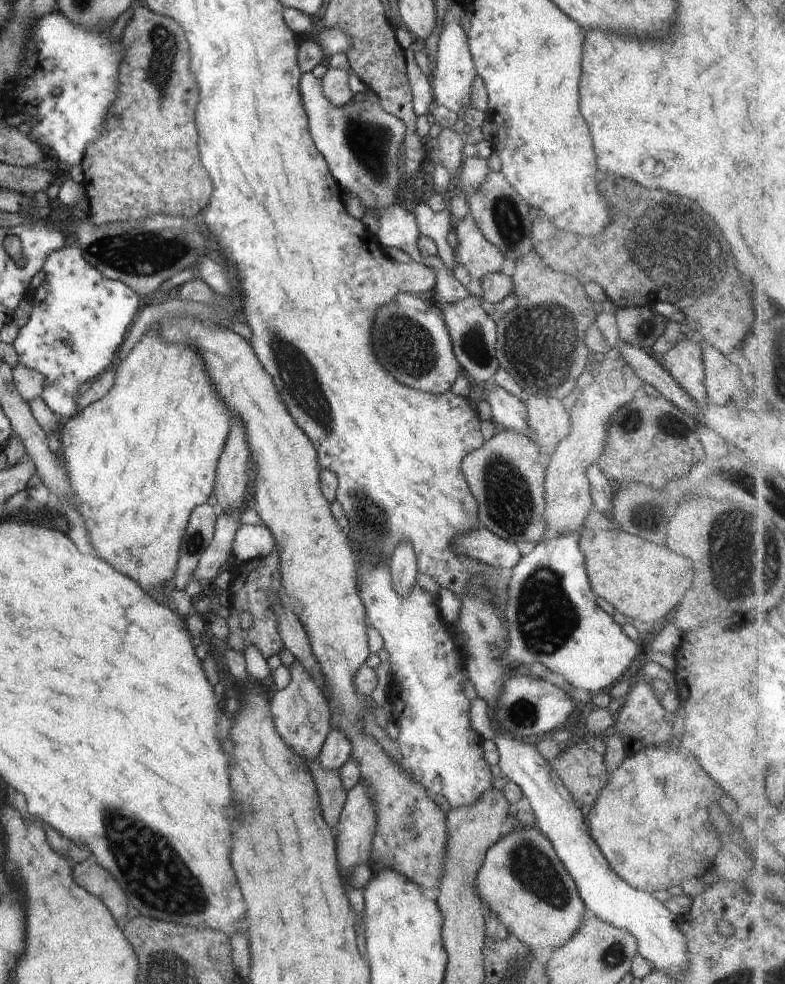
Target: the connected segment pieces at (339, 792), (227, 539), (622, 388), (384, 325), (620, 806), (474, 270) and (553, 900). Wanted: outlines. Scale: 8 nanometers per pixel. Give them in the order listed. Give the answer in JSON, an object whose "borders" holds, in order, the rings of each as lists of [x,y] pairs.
{"borders":[[[[317,760],[306,761],[306,767],[312,773],[317,788],[323,819],[335,833],[348,791],[343,787],[339,771],[322,769]]],[[[245,504],[237,507],[236,511],[218,514],[212,542],[200,557],[198,566],[193,572],[194,581],[210,582],[225,568],[226,564],[231,562],[231,550],[236,531],[242,525],[240,515],[244,508],[246,508]]],[[[614,349],[599,358],[598,376],[594,382],[584,387],[580,398],[571,410],[571,429],[558,443],[550,455],[550,462],[545,468],[545,499],[543,512],[546,534],[567,535],[580,532],[584,519],[593,508],[591,488],[586,469],[596,464],[605,447],[605,438],[611,416],[618,407],[630,402],[641,392],[644,383],[639,376],[624,362],[622,355]]],[[[398,293],[384,308],[378,310],[374,328],[372,328],[372,348],[378,356],[378,362],[402,384],[430,394],[444,394],[450,391],[454,381],[461,376],[462,370],[456,360],[448,329],[444,324],[437,305],[425,302],[416,294]]],[[[672,745],[666,747],[645,747],[644,749],[627,756],[621,765],[609,776],[609,781],[606,786],[599,792],[599,795],[594,798],[594,803],[585,811],[585,818],[589,826],[589,833],[604,858],[608,861],[610,868],[622,879],[627,882],[632,888],[638,889],[652,894],[656,890],[667,890],[671,886],[678,886],[684,879],[702,875],[706,868],[712,869],[714,857],[719,849],[720,843],[716,838],[716,832],[712,830],[710,818],[708,818],[708,804],[716,802],[716,784],[714,780],[708,776],[708,773],[700,766],[698,759],[688,749],[684,747],[677,750]]],[[[468,211],[454,223],[456,262],[468,270],[472,280],[481,280],[488,273],[500,273],[506,258],[496,245],[486,240],[473,214]]],[[[509,827],[502,830],[501,837],[492,845],[485,854],[483,865],[478,869],[473,882],[476,896],[481,900],[481,904],[487,907],[489,911],[509,930],[510,936],[516,937],[520,942],[523,942],[532,952],[540,952],[546,946],[553,946],[554,948],[566,944],[573,934],[579,929],[581,925],[582,912],[584,912],[584,903],[580,900],[578,889],[574,879],[568,874],[566,867],[562,864],[562,861],[558,858],[550,839],[537,827],[516,827],[510,831]]]]}

